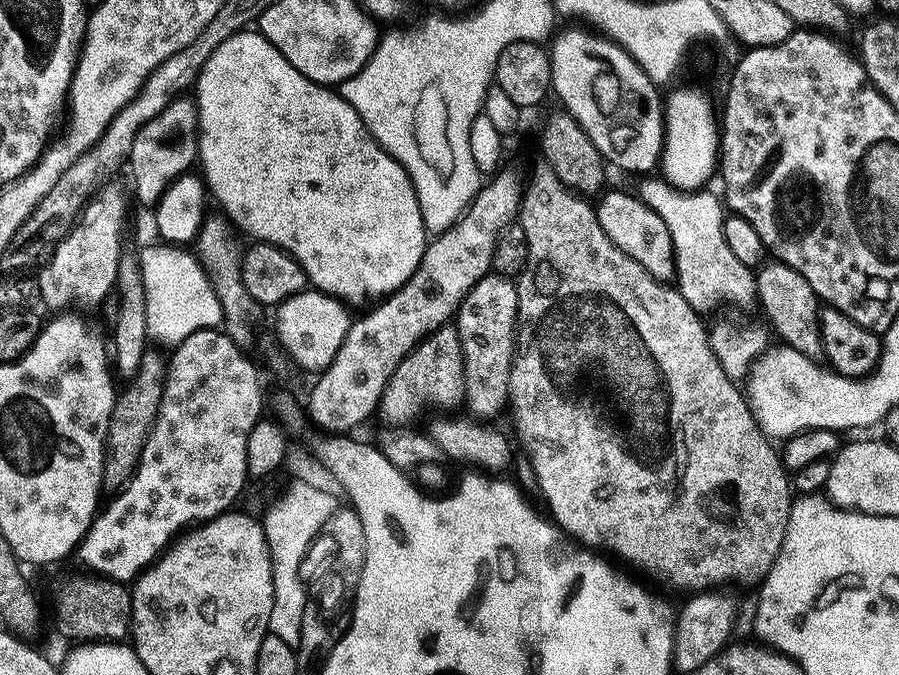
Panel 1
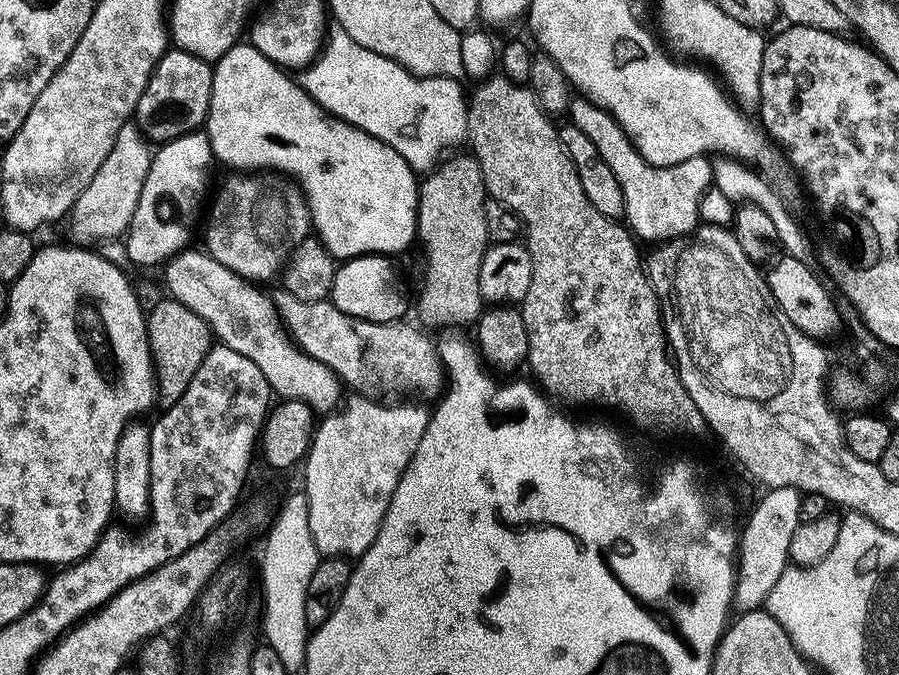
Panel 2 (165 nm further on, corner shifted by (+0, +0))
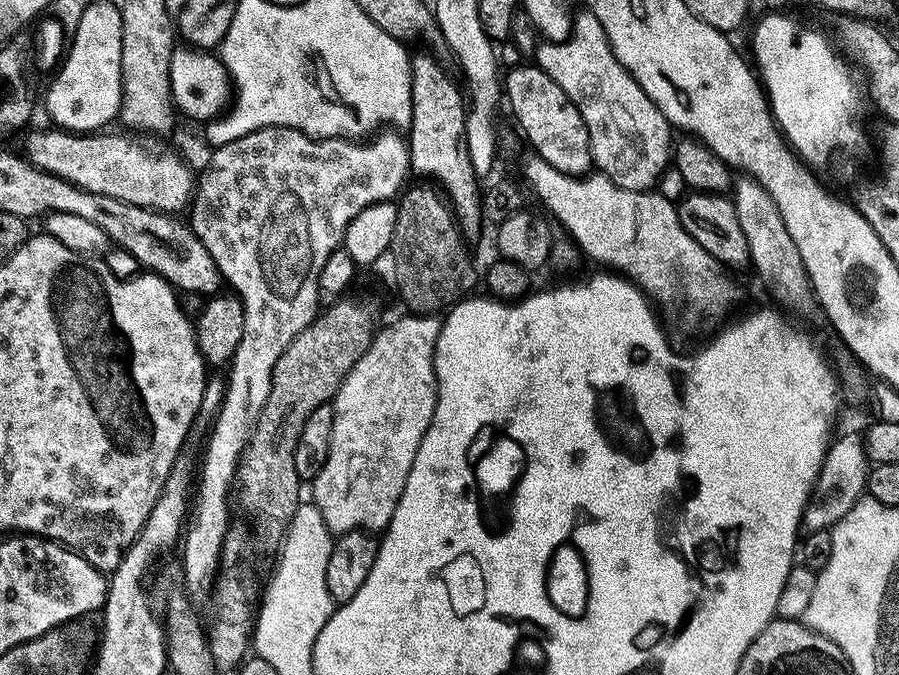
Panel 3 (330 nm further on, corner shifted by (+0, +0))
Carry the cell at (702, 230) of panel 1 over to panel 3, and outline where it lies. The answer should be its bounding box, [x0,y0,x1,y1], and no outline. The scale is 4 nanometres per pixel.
[535,10,674,192]

